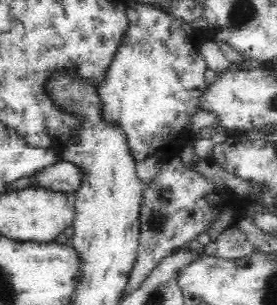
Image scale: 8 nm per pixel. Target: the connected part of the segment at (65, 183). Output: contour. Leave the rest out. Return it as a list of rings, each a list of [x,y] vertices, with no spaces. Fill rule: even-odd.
[[[59,160],[51,166],[38,170],[30,180],[32,183],[43,185],[46,189],[75,193],[83,184],[83,171],[75,163]]]

